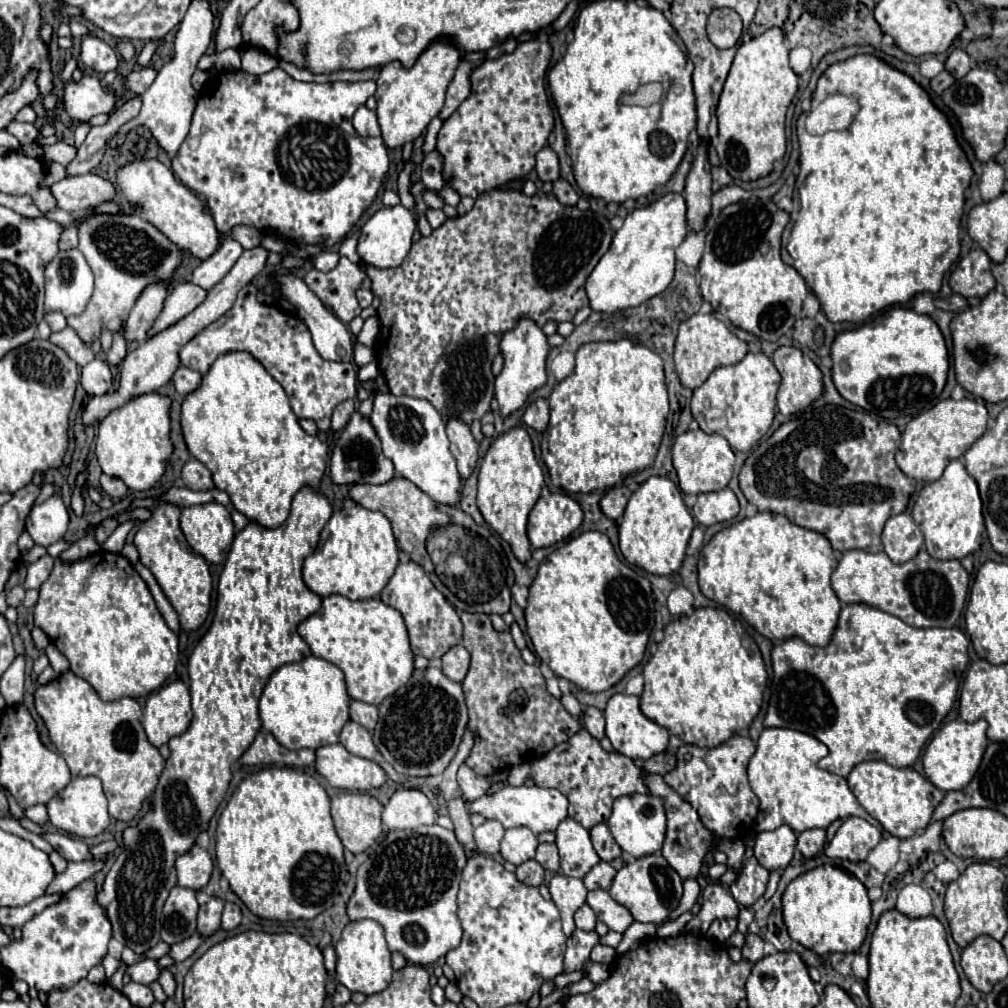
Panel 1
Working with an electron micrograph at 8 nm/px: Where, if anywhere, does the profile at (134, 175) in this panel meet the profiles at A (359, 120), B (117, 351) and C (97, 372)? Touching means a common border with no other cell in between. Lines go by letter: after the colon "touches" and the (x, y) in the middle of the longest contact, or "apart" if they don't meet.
A: apart
B: apart
C: apart

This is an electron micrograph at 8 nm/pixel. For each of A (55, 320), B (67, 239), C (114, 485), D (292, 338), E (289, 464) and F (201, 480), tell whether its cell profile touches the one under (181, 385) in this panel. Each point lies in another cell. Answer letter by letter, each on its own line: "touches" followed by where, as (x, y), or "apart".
A: apart
B: apart
C: apart
D: touches (192, 369)
E: touches (196, 387)
F: apart

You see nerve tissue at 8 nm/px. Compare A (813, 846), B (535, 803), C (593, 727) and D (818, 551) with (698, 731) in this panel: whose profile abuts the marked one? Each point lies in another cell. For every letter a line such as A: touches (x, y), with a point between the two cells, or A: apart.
A: apart
B: apart
C: apart
D: touches (732, 614)

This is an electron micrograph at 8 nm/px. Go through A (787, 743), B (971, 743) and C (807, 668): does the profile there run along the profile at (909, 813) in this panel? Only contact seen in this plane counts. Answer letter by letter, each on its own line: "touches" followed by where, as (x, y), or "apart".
A: touches (860, 803)
B: touches (933, 784)
C: touches (877, 759)

